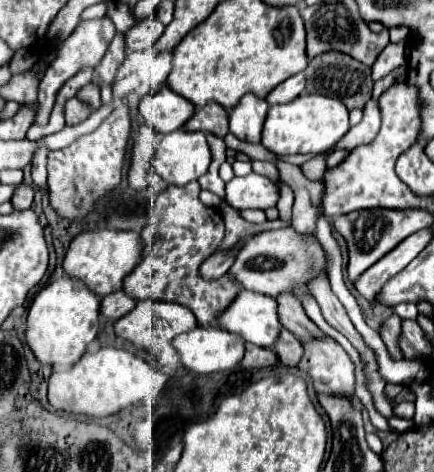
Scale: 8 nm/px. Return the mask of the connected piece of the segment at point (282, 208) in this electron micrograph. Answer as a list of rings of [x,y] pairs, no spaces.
[[[283,185],[281,199],[277,201],[277,209],[281,213],[281,219],[285,223],[289,223],[289,225],[291,225],[291,207],[293,207],[293,191],[287,185]]]

